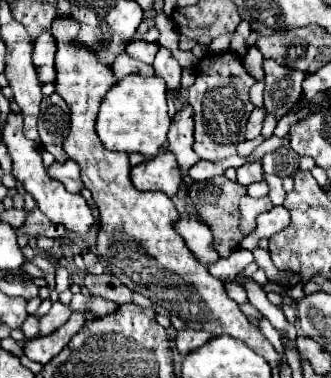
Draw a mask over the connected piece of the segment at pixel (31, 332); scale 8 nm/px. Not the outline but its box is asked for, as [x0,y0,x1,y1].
[22,316,38,340]

